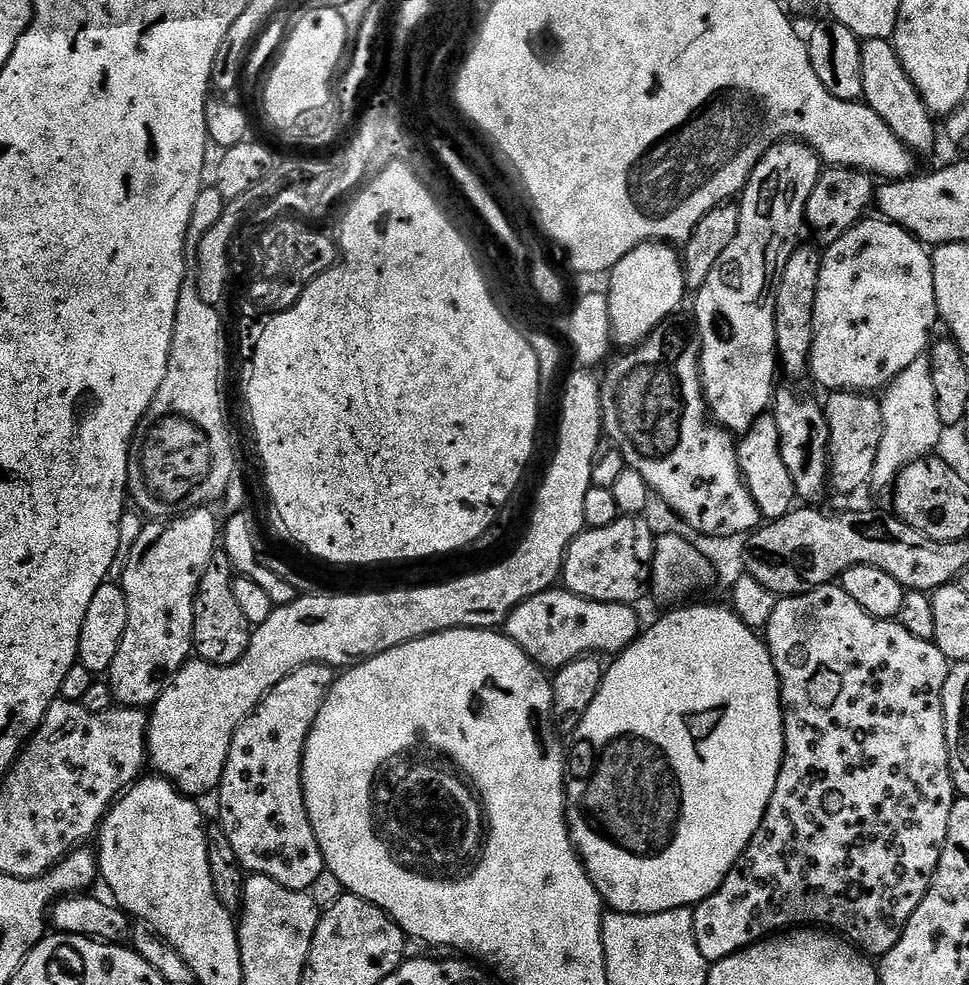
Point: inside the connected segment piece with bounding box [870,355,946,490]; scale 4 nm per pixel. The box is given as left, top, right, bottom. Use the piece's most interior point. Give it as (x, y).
(912, 430)

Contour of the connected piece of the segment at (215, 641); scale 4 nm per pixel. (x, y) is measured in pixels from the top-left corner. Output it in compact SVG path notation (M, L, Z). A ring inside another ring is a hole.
M223 550L210 558L210 566L206 566L206 574L202 574L202 582L196 591L194 602L194 652L199 659L214 666L230 666L246 654L246 646L250 646L254 628L246 622L242 609L234 599L234 582L238 573L232 567L230 558Z

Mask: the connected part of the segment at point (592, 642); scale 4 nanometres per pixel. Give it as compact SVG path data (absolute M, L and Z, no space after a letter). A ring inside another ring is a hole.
M563 586L523 600L504 621L503 631L535 664L555 670L583 656L612 652L619 654L630 647L642 631L637 609L630 604L587 600Z

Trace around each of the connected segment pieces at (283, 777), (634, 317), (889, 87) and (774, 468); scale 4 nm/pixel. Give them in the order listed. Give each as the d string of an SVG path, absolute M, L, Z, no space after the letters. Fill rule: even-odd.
M307 664L270 689L261 704L245 718L242 726L238 726L234 742L230 742L230 754L226 758L218 789L220 824L224 827L222 836L230 842L230 846L234 846L234 854L238 854L238 862L245 873L274 878L274 882L299 892L311 890L316 879L326 870L318 838L314 838L312 823L304 805L304 748L332 688L333 679L333 669L327 664Z
M667 242L640 244L613 267L607 277L606 295L612 319L612 338L617 345L633 348L641 344L686 297L681 253Z
M866 40L861 43L860 57L863 103L872 108L874 114L878 114L878 118L882 118L882 122L886 122L886 126L890 126L890 130L894 130L896 137L913 153L934 151L937 121L914 86L910 74L906 74L896 53L896 45L891 40Z
M770 414L758 417L750 430L739 437L736 453L740 463L740 473L744 475L746 486L758 506L761 517L771 522L793 511L798 497L794 482L790 478L790 470L786 462L782 462L778 422L775 418Z

